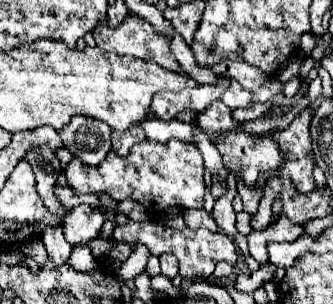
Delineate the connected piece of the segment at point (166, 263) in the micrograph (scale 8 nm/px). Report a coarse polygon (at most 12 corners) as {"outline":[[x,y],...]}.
{"outline":[[161,255],[161,275],[173,279],[179,273],[175,255]]}

